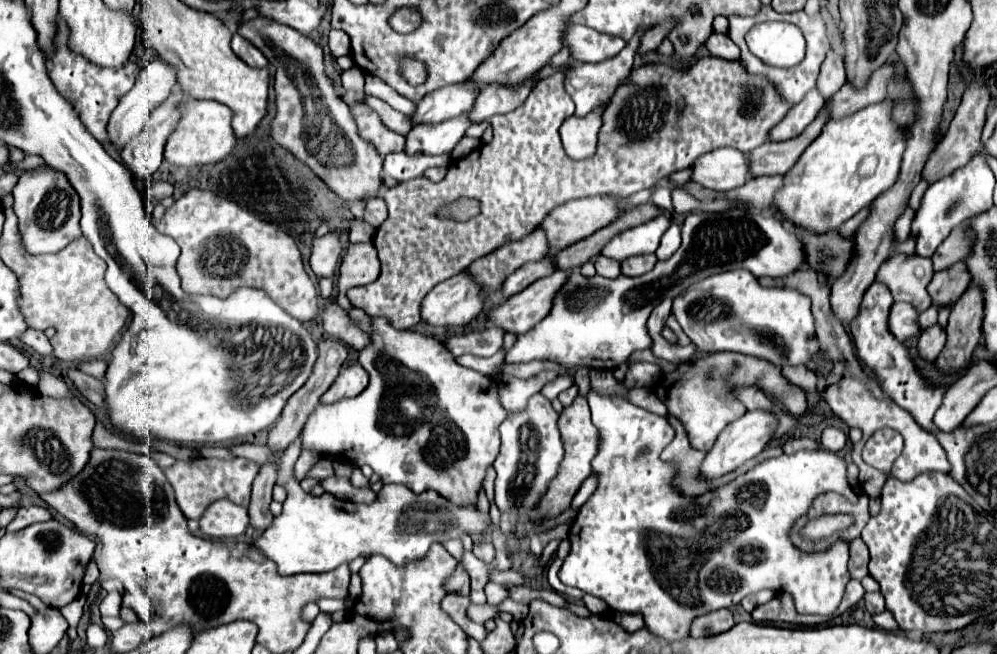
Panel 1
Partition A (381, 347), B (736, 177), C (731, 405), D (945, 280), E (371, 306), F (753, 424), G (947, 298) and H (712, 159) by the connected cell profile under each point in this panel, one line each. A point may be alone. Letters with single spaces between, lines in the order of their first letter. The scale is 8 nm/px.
A
B H
C
D G
E
F

